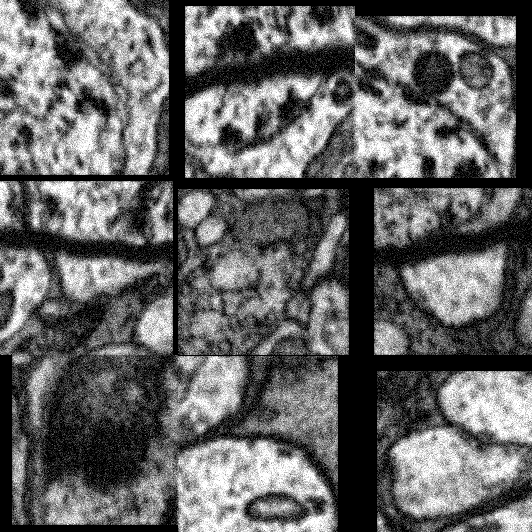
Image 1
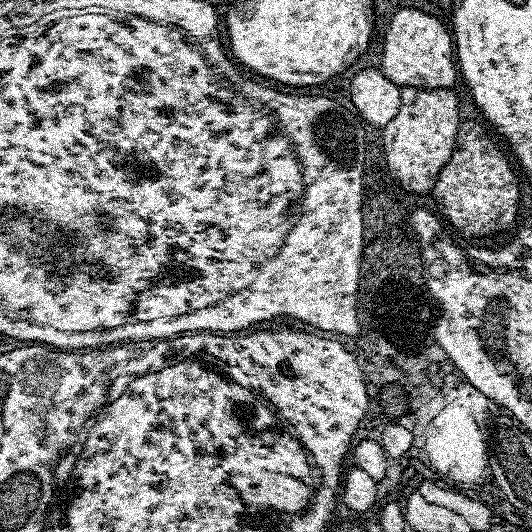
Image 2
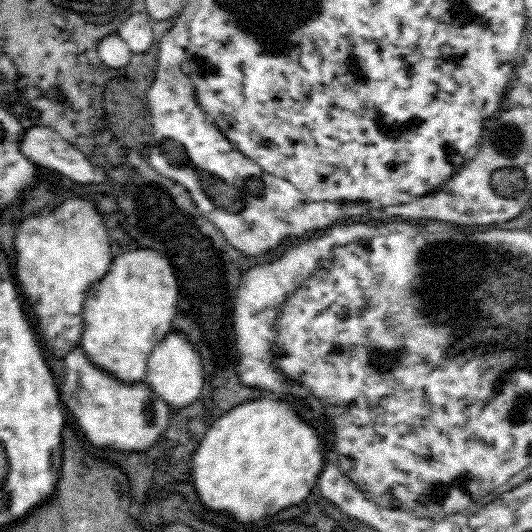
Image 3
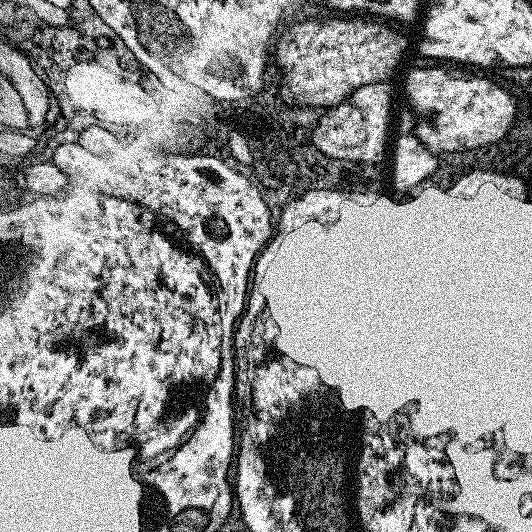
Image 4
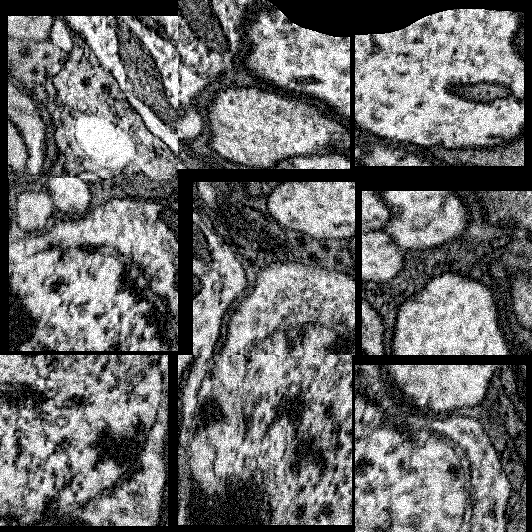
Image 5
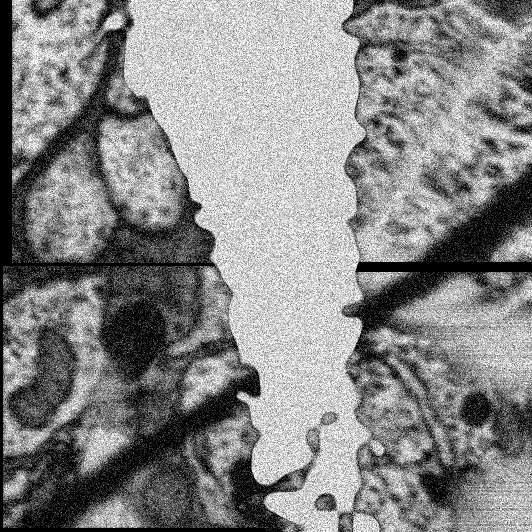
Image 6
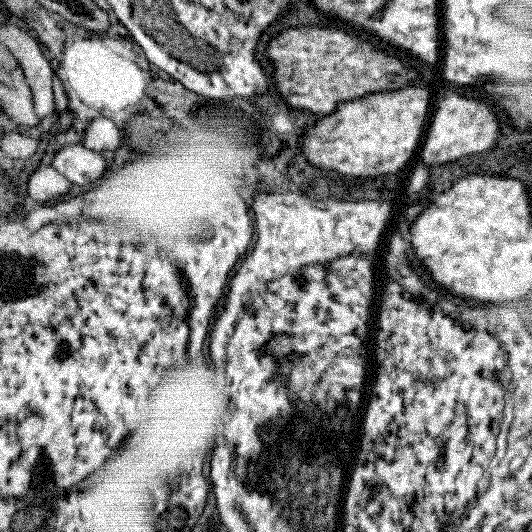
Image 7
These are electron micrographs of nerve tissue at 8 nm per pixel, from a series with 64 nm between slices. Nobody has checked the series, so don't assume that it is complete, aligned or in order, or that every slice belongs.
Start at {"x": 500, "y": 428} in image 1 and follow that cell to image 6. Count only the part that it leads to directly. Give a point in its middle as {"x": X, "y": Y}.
{"x": 145, "y": 178}

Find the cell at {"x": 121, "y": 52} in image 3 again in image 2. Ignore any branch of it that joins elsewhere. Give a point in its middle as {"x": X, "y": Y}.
{"x": 395, "y": 439}

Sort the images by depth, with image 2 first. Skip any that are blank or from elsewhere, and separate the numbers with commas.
2, 6, 7, 4, 5, 1, 3

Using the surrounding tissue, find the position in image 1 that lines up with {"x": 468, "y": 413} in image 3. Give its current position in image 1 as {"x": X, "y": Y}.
{"x": 11, "y": 91}

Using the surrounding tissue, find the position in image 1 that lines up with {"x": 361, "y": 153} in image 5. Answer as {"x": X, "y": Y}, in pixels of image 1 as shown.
{"x": 180, "y": 425}

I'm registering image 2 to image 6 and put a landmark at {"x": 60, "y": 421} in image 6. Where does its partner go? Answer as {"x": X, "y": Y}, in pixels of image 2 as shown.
{"x": 502, "y": 402}

